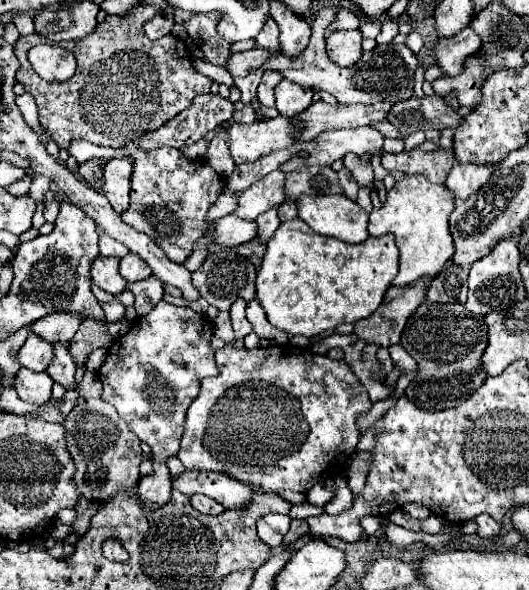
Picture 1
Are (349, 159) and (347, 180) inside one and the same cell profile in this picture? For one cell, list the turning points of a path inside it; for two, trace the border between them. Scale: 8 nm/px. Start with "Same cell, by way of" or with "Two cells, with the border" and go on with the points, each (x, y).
Two cells, with the border (345, 167), (348, 168), (350, 172), (352, 172), (354, 178), (356, 179), (356, 182), (359, 184), (359, 187)

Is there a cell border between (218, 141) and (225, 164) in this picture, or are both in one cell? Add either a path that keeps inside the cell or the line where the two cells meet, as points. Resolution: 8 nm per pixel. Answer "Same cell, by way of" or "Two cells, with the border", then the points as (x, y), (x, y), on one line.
Same cell, by way of (222, 152)

